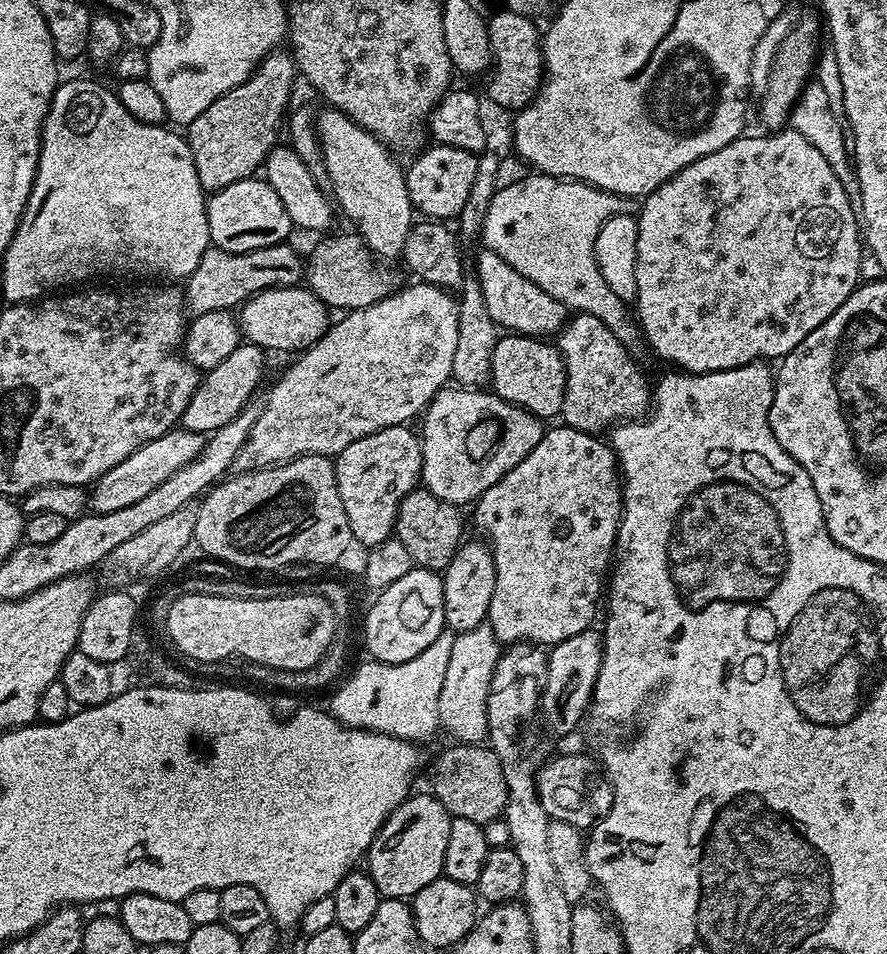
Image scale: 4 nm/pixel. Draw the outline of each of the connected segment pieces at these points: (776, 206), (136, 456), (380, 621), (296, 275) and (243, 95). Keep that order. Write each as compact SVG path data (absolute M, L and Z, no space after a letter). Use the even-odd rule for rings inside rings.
M776 130L771 134L764 135L768 136L751 136L751 134L739 136L734 142L730 142L730 146L722 146L722 150L714 150L714 154L706 154L706 158L698 158L698 162L690 162L690 166L686 166L678 174L674 174L666 183L658 186L658 190L654 190L650 195L643 197L642 203L638 208L638 215L636 216L638 242L636 243L636 299L634 301L634 316L638 321L639 331L642 333L643 339L644 336L648 339L649 346L662 359L669 360L672 363L669 365L675 366L677 369L689 374L697 372L721 372L722 370L741 368L747 364L754 364L759 360L772 362L772 359L775 361L777 358L783 358L786 354L790 354L790 350L794 350L794 346L798 346L798 342L802 342L802 338L806 338L806 334L818 330L818 326L822 326L822 322L826 322L826 318L830 318L830 314L834 314L834 310L838 310L838 306L842 306L842 302L846 302L846 298L850 298L850 294L858 287L862 280L862 277L860 277L862 228L858 223L858 216L854 211L853 201L852 204L848 201L850 200L850 193L843 188L842 182L838 180L838 176L831 170L831 166L826 162L826 159L822 158L822 154L802 134L793 130Z
M177 426L171 432L162 434L162 438L154 438L154 442L146 442L146 446L134 450L130 458L118 462L114 470L106 470L106 474L102 474L94 481L90 488L91 511L93 513L113 512L122 510L122 506L134 506L134 502L146 498L150 490L162 486L162 482L166 482L170 474L182 470L182 466L199 458L205 443L205 437L201 433L191 432L182 426Z
M413 566L410 574L402 574L398 582L383 589L380 596L372 604L368 617L364 620L364 644L368 647L368 656L373 660L381 660L384 664L410 662L410 658L418 658L434 638L438 638L436 628L446 628L444 622L444 582L441 573L433 572L431 568Z
M285 242L249 252L227 252L209 246L206 254L202 254L202 262L198 262L198 266L189 274L183 289L187 311L192 316L201 316L210 310L236 310L256 292L299 285L305 275L306 264L290 245Z
M284 50L274 51L256 67L250 78L246 78L246 82L234 86L234 90L210 102L210 106L206 106L206 110L202 110L202 114L198 114L198 118L194 118L194 122L187 125L186 139L194 158L194 170L198 170L198 182L205 193L217 192L234 182L251 180L261 171L264 157L277 147L276 127L279 124L281 127L285 119L284 107L292 96L292 83L295 80L298 80L298 73L291 55Z

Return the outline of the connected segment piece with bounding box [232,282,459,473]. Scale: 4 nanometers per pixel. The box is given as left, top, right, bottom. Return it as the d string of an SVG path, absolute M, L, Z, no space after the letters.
M412 282L407 286L401 287L392 293L391 296L382 298L365 308L353 308L340 321L333 323L328 329L328 333L323 336L317 344L311 344L303 352L295 357L296 360L280 376L280 381L268 392L268 401L264 404L264 409L259 409L254 426L238 454L234 458L232 468L237 473L254 472L257 468L271 468L274 464L286 464L290 460L296 460L300 456L326 456L335 458L340 455L350 442L358 442L358 438L366 438L366 434L374 434L378 430L387 428L398 428L407 425L408 420L412 420L421 415L428 407L431 400L440 393L441 388L445 387L453 379L452 367L454 366L454 350L457 349L458 341L458 320L459 306L455 295L447 287L438 284L425 284L423 282Z

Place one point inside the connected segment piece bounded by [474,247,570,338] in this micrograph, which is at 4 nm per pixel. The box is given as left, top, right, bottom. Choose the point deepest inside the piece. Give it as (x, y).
(514, 304)

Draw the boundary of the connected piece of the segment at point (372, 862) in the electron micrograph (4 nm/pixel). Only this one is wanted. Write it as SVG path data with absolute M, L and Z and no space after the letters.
M431 794L416 795L409 795L407 800L403 800L389 814L366 853L368 876L374 882L374 886L378 886L381 897L389 900L403 900L416 896L418 890L422 890L422 886L430 886L430 882L434 882L438 877L444 875L446 846L450 843L450 826L453 817L446 810L446 806L442 806L442 802L438 802L435 796Z

